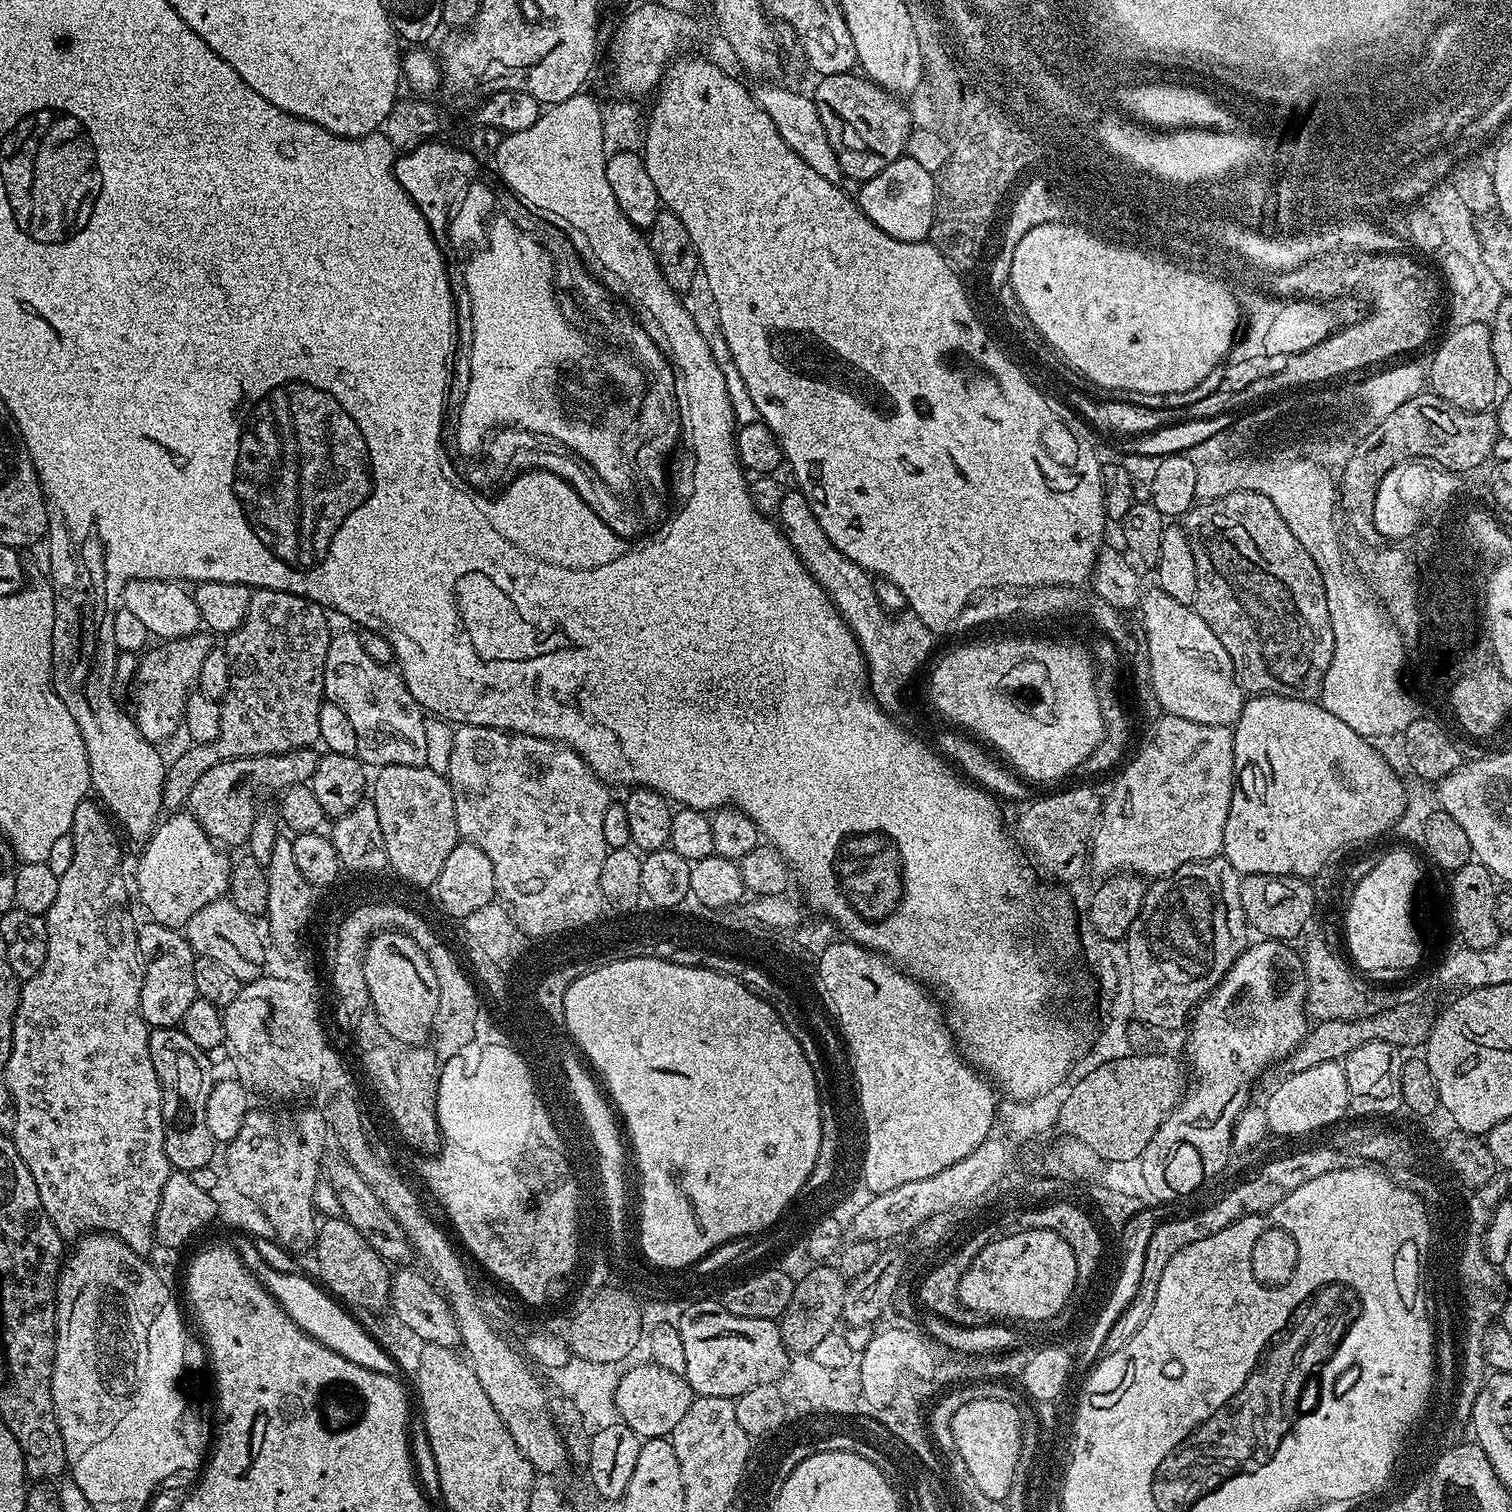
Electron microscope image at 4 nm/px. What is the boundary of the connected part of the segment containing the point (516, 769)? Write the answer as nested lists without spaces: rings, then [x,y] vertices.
[[[469,724],[459,725],[454,731],[454,750],[450,750],[450,766],[446,773],[448,777],[448,785],[452,787],[452,793],[454,794],[454,810],[456,811],[456,830],[457,833],[463,839],[470,841],[474,846],[478,846],[478,850],[484,851],[486,858],[490,858],[491,864],[494,865],[494,876],[499,877],[500,890],[504,892],[504,895],[508,896],[508,899],[513,902],[515,906],[518,906],[520,916],[524,916],[524,924],[528,924],[528,928],[532,928],[532,932],[556,932],[556,928],[573,928],[573,925],[584,924],[587,920],[592,920],[592,917],[596,915],[596,876],[602,878],[602,862],[606,862],[610,849],[606,846],[606,838],[602,834],[602,818],[606,814],[610,803],[610,797],[608,797],[608,791],[610,791],[609,785],[600,777],[595,776],[590,770],[590,766],[584,759],[576,753],[575,750],[569,748],[566,744],[559,744],[557,740],[547,740],[546,738],[538,738],[537,736],[526,736],[523,734],[513,734],[511,732],[504,731],[503,728],[487,728],[486,726],[470,726]]]

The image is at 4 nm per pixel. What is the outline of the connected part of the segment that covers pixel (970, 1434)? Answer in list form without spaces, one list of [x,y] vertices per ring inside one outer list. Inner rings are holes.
[[[992,1396],[973,1398],[966,1402],[969,1406],[964,1408],[961,1416],[956,1416],[956,1441],[958,1441],[959,1453],[963,1454],[966,1466],[971,1466],[970,1479],[974,1480],[974,1486],[982,1490],[982,1494],[994,1496],[998,1491],[1005,1489],[1008,1480],[1012,1480],[1012,1468],[1016,1468],[1016,1429],[1014,1429],[1014,1410],[1017,1405],[1008,1400],[995,1400]]]

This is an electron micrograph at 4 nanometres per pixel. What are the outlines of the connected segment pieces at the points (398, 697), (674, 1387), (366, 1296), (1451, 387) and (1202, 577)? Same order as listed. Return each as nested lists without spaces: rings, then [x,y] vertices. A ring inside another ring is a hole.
[[[339,632],[333,635],[330,646],[326,650],[326,666],[324,667],[324,695],[327,703],[342,706],[346,710],[346,718],[354,726],[354,734],[358,734],[358,750],[356,756],[365,765],[376,764],[377,769],[394,766],[426,765],[426,713],[420,703],[410,694],[403,675],[395,667],[379,664],[366,654],[362,648],[359,635],[352,632]]]
[[[645,1362],[621,1375],[616,1388],[614,1407],[623,1424],[634,1430],[639,1437],[668,1438],[671,1437],[674,1426],[682,1422],[686,1410],[690,1410],[693,1399],[692,1387],[681,1373]]]
[[[325,1219],[316,1233],[315,1252],[316,1264],[320,1267],[319,1283],[336,1300],[353,1309],[380,1308],[389,1303],[388,1295],[392,1285],[389,1265],[377,1254],[374,1246],[370,1246],[370,1242],[366,1242],[366,1238],[362,1238],[362,1234],[354,1230],[349,1220]]]
[[[1475,318],[1469,324],[1457,323],[1453,328],[1453,332],[1437,346],[1432,356],[1432,369],[1427,369],[1431,391],[1453,406],[1460,407],[1464,414],[1487,412],[1498,396],[1491,327]]]
[[[1231,492],[1217,500],[1206,500],[1197,503],[1188,515],[1183,517],[1182,527],[1190,542],[1190,550],[1194,550],[1194,566],[1198,570],[1198,590],[1194,601],[1194,609],[1218,634],[1218,642],[1226,646],[1226,654],[1230,654],[1230,662],[1234,662],[1236,678],[1240,681],[1240,687],[1248,694],[1262,696],[1289,696],[1295,700],[1316,700],[1322,690],[1322,678],[1326,678],[1326,669],[1330,667],[1330,658],[1334,658],[1334,626],[1330,626],[1330,610],[1326,610],[1326,590],[1322,586],[1322,574],[1306,554],[1306,549],[1298,538],[1294,538],[1294,530],[1282,522],[1282,514],[1266,498],[1266,494],[1254,494],[1253,492]]]

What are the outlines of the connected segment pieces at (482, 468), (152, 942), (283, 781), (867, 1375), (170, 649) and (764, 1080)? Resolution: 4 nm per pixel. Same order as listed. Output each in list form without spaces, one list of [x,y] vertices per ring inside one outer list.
[[[511,421],[492,424],[488,431],[481,437],[477,449],[464,452],[460,448],[458,433],[455,432],[448,438],[452,468],[455,470],[462,485],[471,494],[473,502],[482,500],[494,504],[502,500],[522,478],[530,476],[550,476],[556,480],[568,483],[568,490],[572,494],[580,492],[578,480],[578,466],[580,467],[578,446],[560,440],[548,432],[524,428],[521,424],[511,424]]]
[[[155,922],[141,923],[136,929],[140,961],[144,963],[142,978],[142,998],[140,1009],[142,1018],[149,1029],[174,1028],[182,1022],[182,1014],[190,1010],[190,1002],[198,999],[194,970],[197,955],[188,944],[188,937],[175,928],[167,928]]]
[[[315,747],[291,748],[288,752],[277,752],[270,756],[239,756],[233,760],[223,760],[198,782],[194,782],[194,790],[190,790],[186,804],[196,820],[204,827],[207,836],[221,845],[247,845],[252,824],[258,817],[256,799],[267,792],[283,793],[284,789],[295,784],[308,784],[314,770],[318,770],[321,753]]]
[[[913,1327],[909,1332],[873,1331],[869,1345],[859,1353],[858,1364],[864,1367],[864,1381],[860,1383],[859,1393],[864,1398],[863,1407],[867,1415],[872,1416],[886,1427],[898,1439],[903,1437],[912,1448],[930,1458],[928,1443],[925,1443],[924,1431],[921,1431],[919,1409],[922,1401],[937,1399],[949,1386],[975,1386],[983,1380],[1012,1380],[1023,1377],[1029,1353],[1023,1347],[1009,1352],[964,1353],[947,1348],[923,1330]]]
[[[197,630],[190,636],[179,636],[176,640],[164,640],[152,648],[140,660],[136,676],[140,679],[141,698],[138,723],[140,733],[153,742],[168,740],[181,727],[182,706],[188,700],[194,685],[200,679],[202,662],[214,647],[213,637],[207,631]]]
[[[631,957],[628,960],[612,961],[608,965],[582,974],[565,992],[566,1026],[572,1027],[572,1032],[576,1032],[576,1036],[580,1036],[580,1044],[584,1044],[584,1048],[588,1048],[588,1052],[592,1052],[592,1060],[596,1060],[596,1064],[600,1064],[600,1068],[604,1068],[604,1076],[608,1076],[608,1080],[612,1080],[612,1092],[616,1092],[616,1100],[620,1100],[620,1108],[624,1108],[624,1116],[628,1116],[628,1124],[632,1124],[632,1136],[636,1136],[636,1152],[640,1152],[640,1168],[644,1168],[644,1249],[646,1255],[652,1256],[654,1266],[669,1264],[672,1270],[691,1269],[707,1252],[714,1251],[718,1245],[724,1244],[727,1240],[754,1237],[759,1224],[769,1223],[772,1216],[777,1215],[780,1208],[786,1204],[788,1195],[796,1191],[796,1187],[804,1181],[805,1174],[814,1170],[820,1140],[820,1090],[816,1084],[815,1072],[811,1068],[810,1062],[807,1061],[806,1054],[798,1039],[794,1038],[794,1034],[790,1034],[790,1030],[783,1024],[783,1020],[776,1013],[775,1008],[772,1005],[767,1008],[756,1008],[756,1004],[763,1001],[761,996],[741,984],[735,976],[723,976],[721,972],[705,968],[678,966],[669,960],[660,960],[658,957]]]

